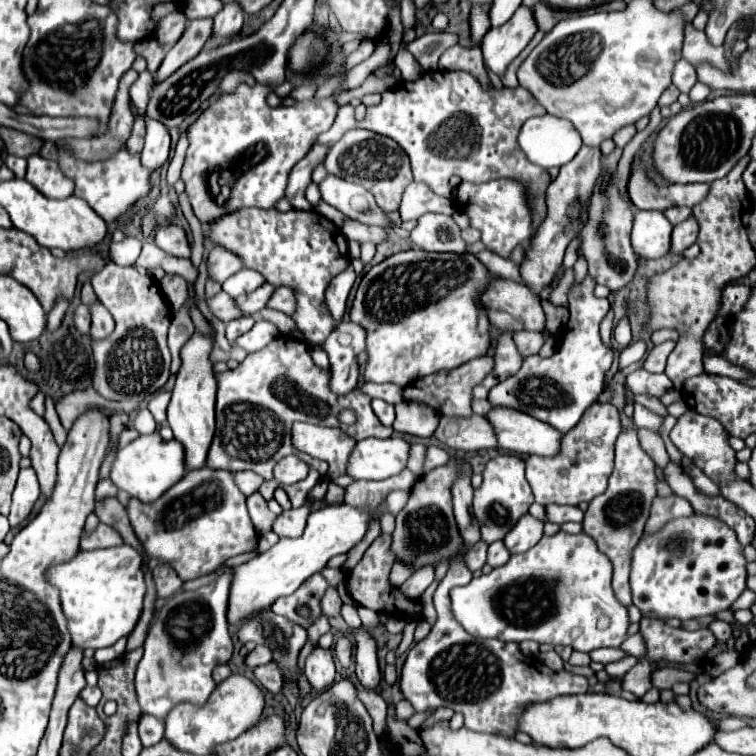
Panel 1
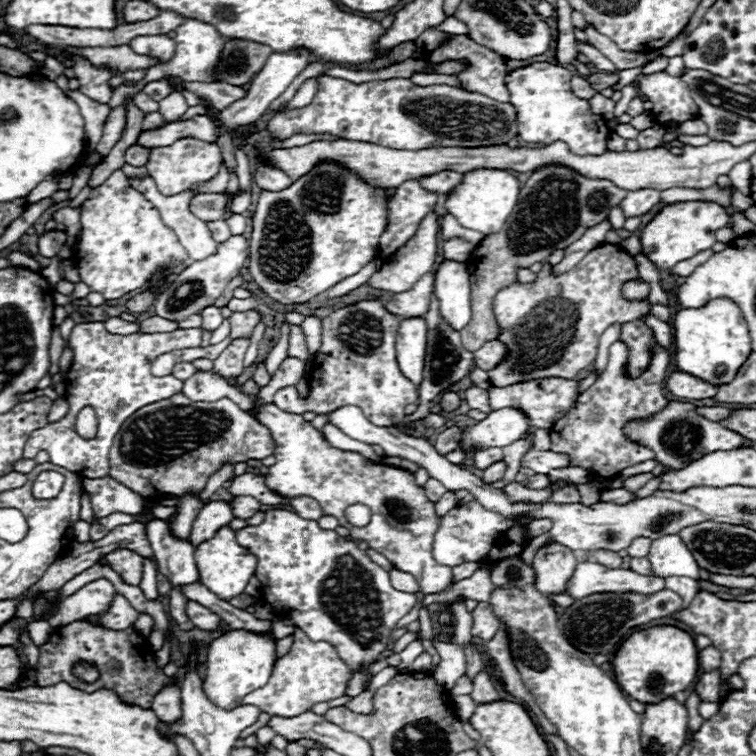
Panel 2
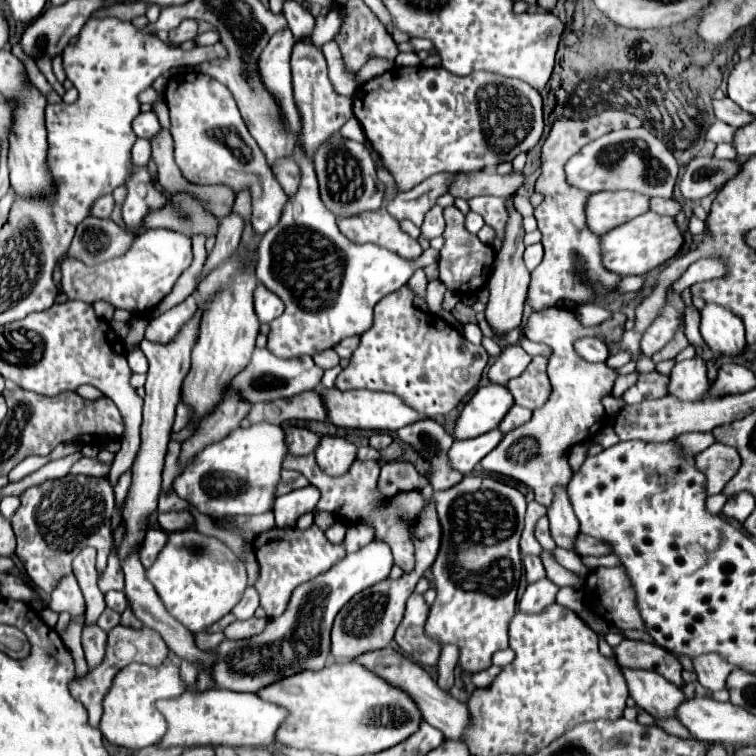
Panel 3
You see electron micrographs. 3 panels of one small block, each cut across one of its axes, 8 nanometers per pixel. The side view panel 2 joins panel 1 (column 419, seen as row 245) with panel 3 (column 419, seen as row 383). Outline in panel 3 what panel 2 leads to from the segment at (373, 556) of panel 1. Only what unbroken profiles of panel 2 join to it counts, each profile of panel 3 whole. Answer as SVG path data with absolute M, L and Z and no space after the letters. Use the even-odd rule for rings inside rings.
M286 454L282 468L296 470L308 478L312 486L320 490L320 500L316 504L316 512L332 512L338 522L344 526L348 524L366 524L374 530L374 540L386 542L392 550L394 564L400 566L404 572L414 570L414 528L420 514L426 508L426 498L420 490L398 492L390 498L382 496L378 490L378 476L380 476L380 462L378 460L354 460L350 470L342 476L328 476L316 464L314 454L308 456L294 456Z

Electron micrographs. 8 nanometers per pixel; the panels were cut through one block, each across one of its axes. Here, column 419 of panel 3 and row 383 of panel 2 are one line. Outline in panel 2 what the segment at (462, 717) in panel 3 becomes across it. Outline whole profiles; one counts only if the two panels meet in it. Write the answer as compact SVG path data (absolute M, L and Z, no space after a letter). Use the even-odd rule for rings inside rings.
M672 372L666 380L666 388L676 398L684 400L704 400L716 396L718 388L712 384L702 384L702 380L696 380L694 376L688 376L686 372Z

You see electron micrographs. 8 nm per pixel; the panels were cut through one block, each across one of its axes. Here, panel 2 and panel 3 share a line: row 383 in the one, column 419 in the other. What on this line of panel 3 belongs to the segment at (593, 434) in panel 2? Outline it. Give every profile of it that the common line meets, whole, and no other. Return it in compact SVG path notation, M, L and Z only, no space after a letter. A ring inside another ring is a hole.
M412 594L406 602L404 618L394 634L396 644L420 666L436 666L440 654L440 648L436 648L436 644L424 636L428 608L430 606L424 602L422 594Z

